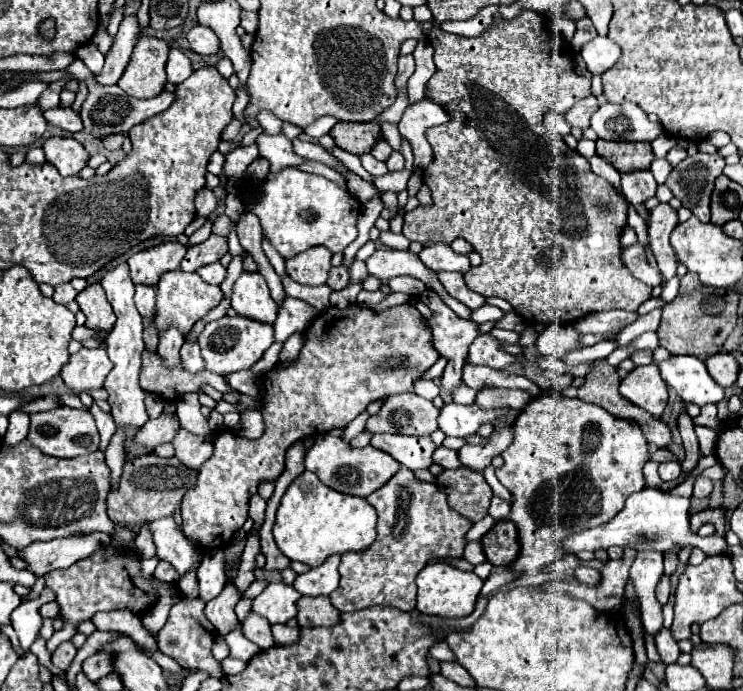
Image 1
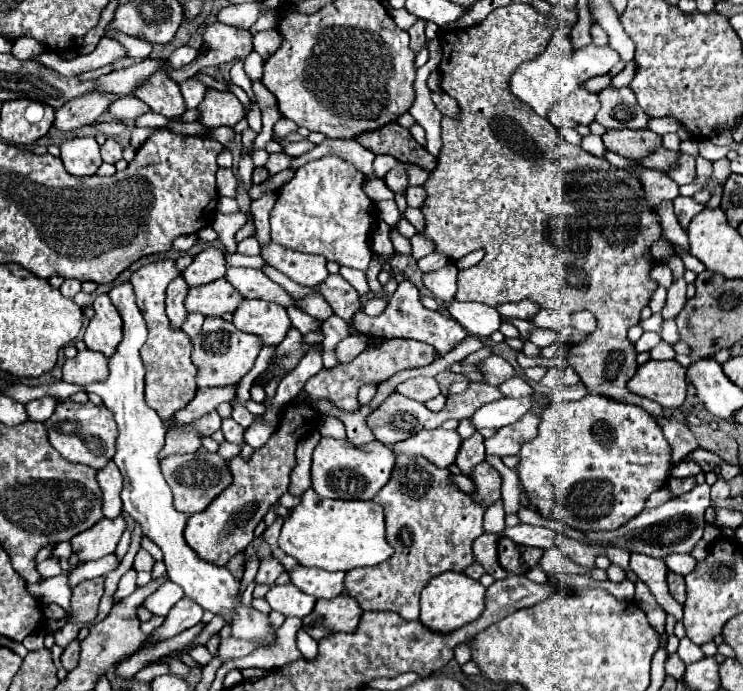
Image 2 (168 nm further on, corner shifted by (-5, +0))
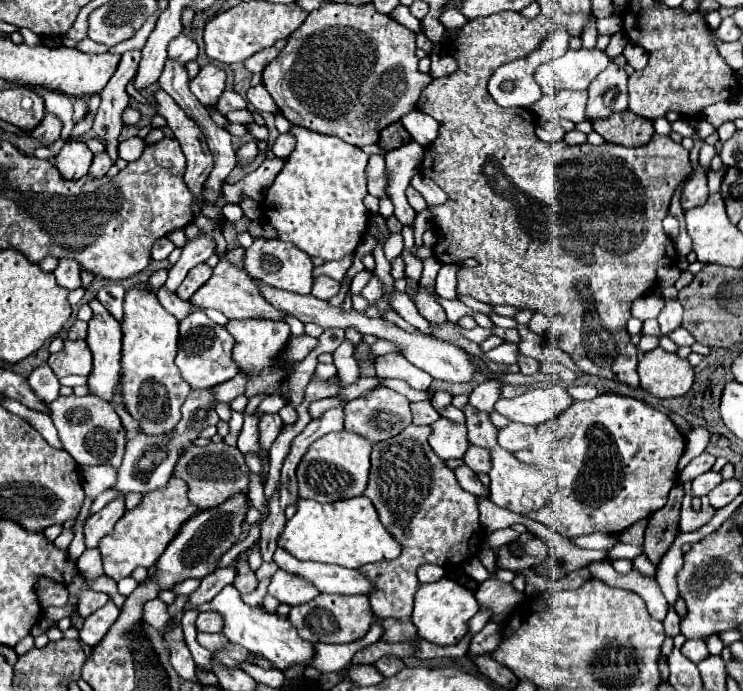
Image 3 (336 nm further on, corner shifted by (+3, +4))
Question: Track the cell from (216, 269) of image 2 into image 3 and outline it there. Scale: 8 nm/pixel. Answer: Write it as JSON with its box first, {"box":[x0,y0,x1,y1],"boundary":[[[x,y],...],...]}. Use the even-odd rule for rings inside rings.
{"box":[177,264,211,300],"boundary":[[[207,264],[195,266],[195,270],[191,270],[187,278],[181,282],[181,286],[177,288],[177,296],[181,300],[189,300],[209,280],[209,276],[211,276],[211,268]]]}

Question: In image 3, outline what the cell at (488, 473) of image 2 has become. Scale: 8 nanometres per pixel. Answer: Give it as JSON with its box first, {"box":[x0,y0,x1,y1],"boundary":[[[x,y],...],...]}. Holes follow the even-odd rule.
{"box":[463,446,491,474],"boundary":[[[469,446],[469,450],[465,452],[463,460],[465,460],[465,464],[467,464],[475,474],[481,474],[481,472],[489,472],[489,470],[491,470],[491,454],[489,454],[487,448]]]}

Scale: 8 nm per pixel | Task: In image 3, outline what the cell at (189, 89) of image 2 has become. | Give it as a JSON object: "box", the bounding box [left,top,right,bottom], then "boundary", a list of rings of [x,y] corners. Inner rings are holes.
{"box":[189,64,225,106],"boundary":[[[213,64],[203,66],[201,72],[189,82],[189,86],[191,86],[191,92],[199,98],[199,102],[203,102],[205,106],[215,104],[225,90],[225,70]]]}

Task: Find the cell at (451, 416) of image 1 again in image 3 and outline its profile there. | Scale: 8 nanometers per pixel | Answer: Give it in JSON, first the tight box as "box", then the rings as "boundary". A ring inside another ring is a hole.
{"box":[495,384,575,424],"boundary":[[[553,384],[551,388],[531,388],[527,394],[505,400],[499,398],[495,410],[513,422],[521,424],[543,424],[565,412],[575,400],[567,394],[567,388]]]}

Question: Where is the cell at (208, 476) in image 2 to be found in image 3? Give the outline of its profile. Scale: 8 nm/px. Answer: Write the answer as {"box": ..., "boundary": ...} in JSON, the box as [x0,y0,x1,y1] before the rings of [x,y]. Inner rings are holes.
{"box":[175,442,251,510],"boundary":[[[225,442],[207,444],[207,446],[191,446],[175,464],[175,476],[183,478],[189,484],[189,500],[199,506],[201,510],[209,510],[213,506],[223,504],[235,494],[249,492],[249,476],[251,470],[245,464],[245,456],[237,450],[227,446]]]}

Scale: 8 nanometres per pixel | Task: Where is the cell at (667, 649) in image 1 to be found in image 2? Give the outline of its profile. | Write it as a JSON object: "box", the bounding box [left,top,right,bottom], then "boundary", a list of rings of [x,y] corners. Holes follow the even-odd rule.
{"box":[677,636,703,664],"boundary":[[[685,636],[685,638],[681,638],[679,648],[677,648],[677,654],[679,654],[679,658],[681,658],[685,664],[691,664],[691,662],[697,662],[697,660],[701,660],[701,658],[703,658],[701,648],[699,648],[697,644],[693,644],[687,636]]]}

